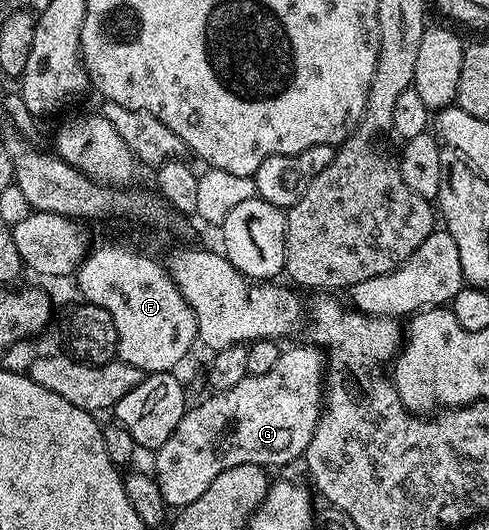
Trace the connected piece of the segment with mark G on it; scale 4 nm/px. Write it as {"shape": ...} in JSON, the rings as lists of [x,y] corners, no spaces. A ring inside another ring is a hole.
{"shape":[[[311,343],[303,344],[297,349],[285,348],[281,352],[278,363],[274,363],[274,367],[270,371],[266,371],[266,375],[246,376],[241,379],[240,383],[236,383],[229,389],[213,392],[211,394],[213,397],[206,398],[201,405],[196,405],[193,409],[191,406],[185,412],[184,417],[178,423],[178,427],[174,427],[174,435],[170,435],[170,439],[166,439],[166,443],[162,443],[162,447],[155,450],[154,453],[154,457],[156,457],[154,476],[158,483],[158,491],[162,491],[162,499],[166,499],[169,507],[183,507],[194,503],[194,499],[198,499],[198,495],[202,495],[202,491],[206,491],[206,487],[210,487],[210,483],[214,483],[214,479],[218,479],[218,475],[222,475],[222,471],[230,471],[230,467],[242,467],[243,465],[273,467],[272,465],[288,465],[291,461],[299,462],[303,458],[310,439],[314,439],[314,431],[324,404],[324,375],[326,372],[325,354]]]}

